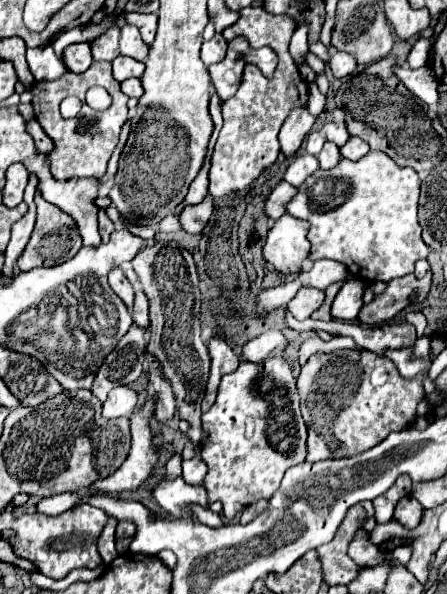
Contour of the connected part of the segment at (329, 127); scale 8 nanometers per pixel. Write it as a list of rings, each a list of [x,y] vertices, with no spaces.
[[[328,122],[328,124],[324,124],[322,132],[324,132],[324,136],[326,136],[330,142],[334,142],[336,146],[344,146],[344,144],[348,142],[348,138],[350,138],[350,134],[348,134],[348,130],[346,130],[346,124],[338,124],[338,122]]]

